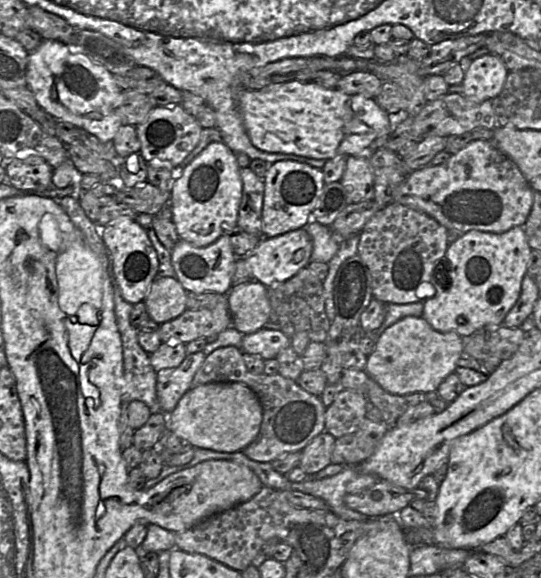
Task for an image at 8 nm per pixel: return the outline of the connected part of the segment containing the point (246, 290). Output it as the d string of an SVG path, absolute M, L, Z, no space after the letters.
M257 280L232 287L227 294L234 326L243 335L254 333L269 321L271 306L267 287Z

